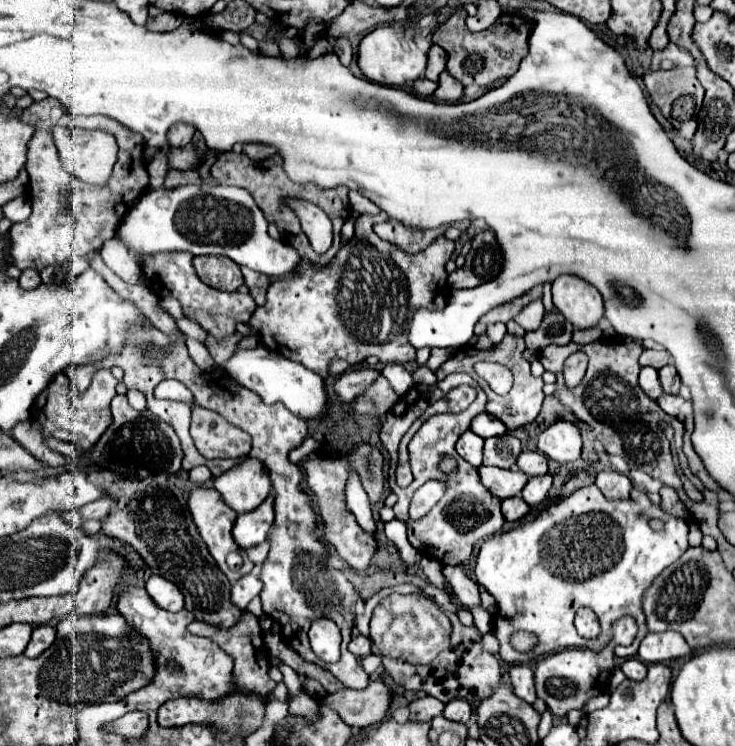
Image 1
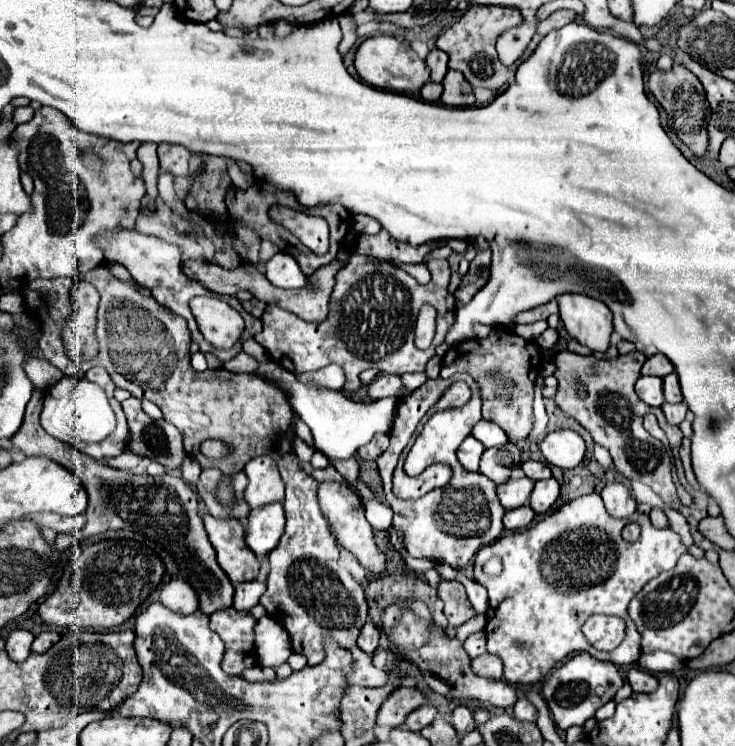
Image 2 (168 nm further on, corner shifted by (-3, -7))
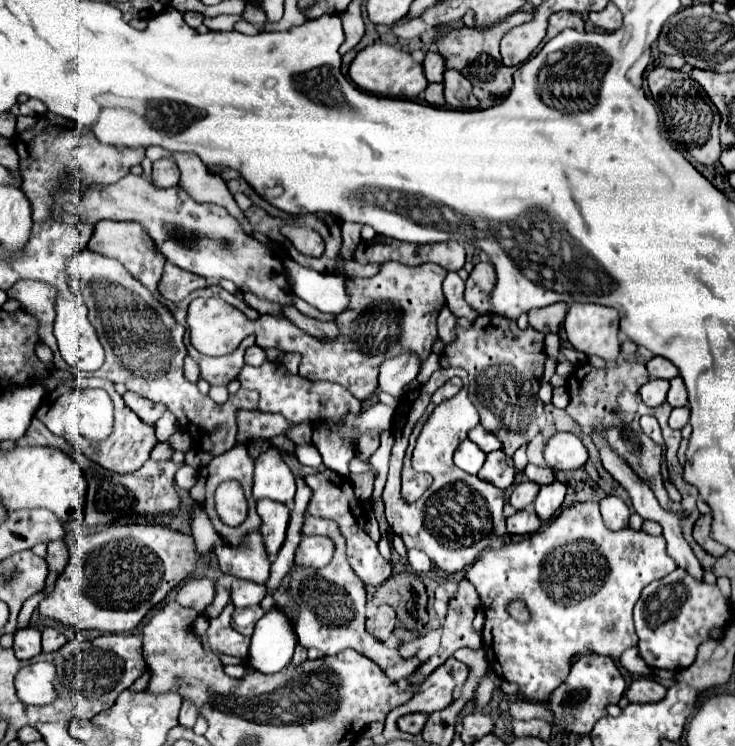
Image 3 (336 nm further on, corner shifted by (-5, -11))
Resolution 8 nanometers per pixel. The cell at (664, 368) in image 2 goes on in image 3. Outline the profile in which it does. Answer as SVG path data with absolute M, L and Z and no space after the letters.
M653 356L647 362L647 372L649 372L649 378L665 378L665 380L671 380L671 378L679 376L679 370L675 368L675 364L671 364L663 356Z

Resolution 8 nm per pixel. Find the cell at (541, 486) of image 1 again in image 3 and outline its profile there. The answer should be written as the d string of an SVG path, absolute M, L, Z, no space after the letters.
M553 482L553 484L547 484L547 486L541 486L541 492L537 494L533 506L535 506L535 512L537 516L547 522L553 518L553 514L559 510L559 506L563 504L563 498L565 498L565 486L561 482Z

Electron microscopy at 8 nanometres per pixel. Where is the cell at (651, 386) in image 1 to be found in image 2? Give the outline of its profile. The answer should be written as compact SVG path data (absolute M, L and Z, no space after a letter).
M641 376L635 384L635 392L647 406L661 406L665 402L663 380L657 376Z

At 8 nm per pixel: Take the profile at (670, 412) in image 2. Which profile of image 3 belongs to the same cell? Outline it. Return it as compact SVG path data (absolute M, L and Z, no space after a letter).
M689 406L673 408L671 418L669 418L669 426L671 426L671 428L675 428L675 430L681 430L687 422L689 422Z

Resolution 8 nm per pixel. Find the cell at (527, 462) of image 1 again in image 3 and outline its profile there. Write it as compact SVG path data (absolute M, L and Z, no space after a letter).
M527 464L525 466L525 476L533 482L537 482L539 486L543 484L553 484L555 482L555 476L553 476L553 470L551 468L545 468L545 466L535 466L535 464Z

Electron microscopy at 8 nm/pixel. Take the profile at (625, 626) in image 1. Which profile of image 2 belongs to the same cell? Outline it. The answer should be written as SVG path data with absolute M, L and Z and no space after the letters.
M581 652L559 666L545 682L543 682L543 698L547 708L559 730L567 730L571 726L583 726L589 718L595 716L597 708L605 702L613 700L615 692L623 686L623 678L615 664L601 662L587 652Z

